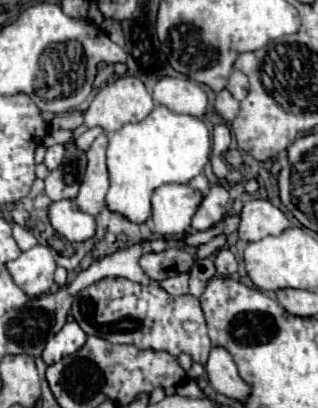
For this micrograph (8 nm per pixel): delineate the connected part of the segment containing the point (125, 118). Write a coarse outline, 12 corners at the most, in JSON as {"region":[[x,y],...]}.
{"region":[[118,77],[86,109],[82,133],[112,133],[146,119],[152,95],[136,77]]}

